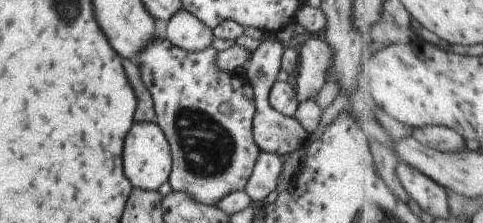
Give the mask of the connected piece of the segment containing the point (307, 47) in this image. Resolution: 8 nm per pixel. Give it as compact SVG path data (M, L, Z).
M321 35L309 36L303 43L298 45L298 64L296 64L296 77L294 98L296 104L304 100L315 100L326 82L326 72L334 64L332 62L332 50L322 39Z

